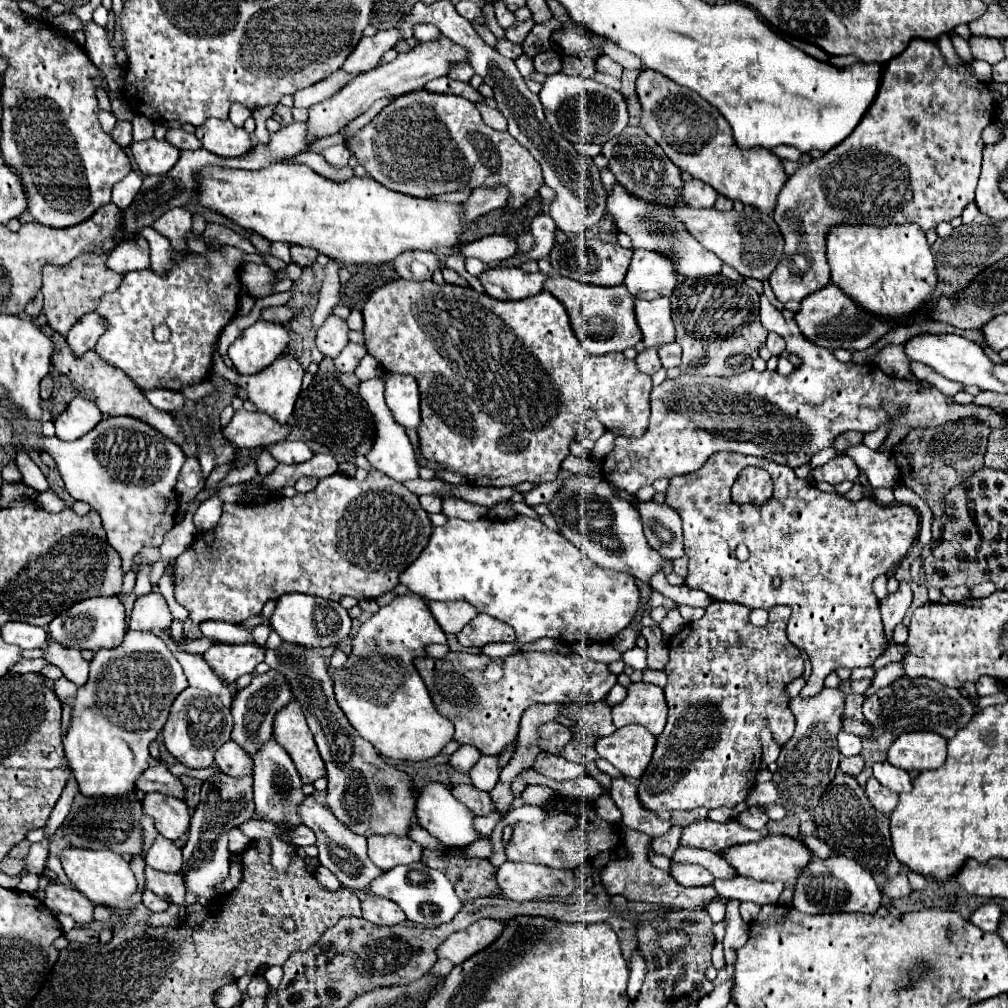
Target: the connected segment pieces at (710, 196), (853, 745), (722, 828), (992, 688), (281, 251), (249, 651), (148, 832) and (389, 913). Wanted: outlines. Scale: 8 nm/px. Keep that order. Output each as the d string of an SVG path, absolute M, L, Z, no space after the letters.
M692 178L692 180L684 182L678 200L690 208L712 208L716 202L716 196L718 194L712 190L712 186Z
M840 732L838 746L842 756L858 756L862 752L862 740L850 732Z
M706 818L706 820L698 820L682 830L680 846L692 846L692 848L710 850L714 854L722 854L736 844L758 842L766 834L768 834L766 828L750 830L750 828L742 826L738 820L718 824L718 822L712 822Z
M982 676L978 682L976 682L976 690L978 690L978 696L990 696L990 694L996 694L1000 690L1000 682L992 676Z
M273 242L270 247L270 254L284 261L291 263L290 245L284 242Z
M212 644L204 660L224 682L236 682L238 676L254 672L264 660L264 650L258 644Z
M144 814L144 816L142 816L143 848L140 854L146 854L157 835L158 832L154 827L154 820L152 820L148 814Z
M370 892L362 898L362 918L374 924L388 924L388 926L406 920L404 912L400 912L400 906L396 902L382 896L374 896Z

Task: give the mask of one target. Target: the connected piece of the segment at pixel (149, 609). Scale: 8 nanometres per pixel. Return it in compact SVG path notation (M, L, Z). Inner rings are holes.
M150 592L136 600L132 614L130 614L130 628L142 632L166 632L172 624L172 616L168 610L166 600L158 592Z

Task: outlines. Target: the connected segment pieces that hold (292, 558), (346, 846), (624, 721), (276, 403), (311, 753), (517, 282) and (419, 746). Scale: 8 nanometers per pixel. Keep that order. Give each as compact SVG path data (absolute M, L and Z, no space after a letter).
M372 470L368 474L366 480L358 482L356 478L352 476L344 476L340 472L336 472L336 476L326 476L324 480L318 482L318 486L310 492L304 492L304 494L296 494L292 498L284 498L284 496L276 496L276 498L270 498L268 502L264 504L258 504L258 502L224 502L224 508L222 508L222 516L220 516L220 522L212 528L212 530L206 530L202 534L198 534L192 542L192 546L188 546L172 564L172 580L174 580L174 596L176 596L176 602L180 602L188 612L190 612L190 620L192 620L192 626L200 626L202 622L206 620L222 620L222 622L232 622L232 624L240 624L244 622L246 618L250 616L256 616L262 612L262 606L270 600L270 598L278 598L282 594L288 594L288 592L302 592L302 594L316 594L316 596L322 596L322 598L328 598L328 600L340 600L342 596L352 596L356 600L376 600L378 596L386 594L386 592L392 592L396 586L398 586L398 580L396 580L396 574L400 576L404 568L408 568L408 564L412 564L412 560L416 560L418 552L424 550L424 546L428 544L428 538L432 534L432 524L428 520L428 514L420 508L418 504L418 496L412 494L404 484L396 484L392 478L388 478L384 472L378 472L378 470Z
M308 796L300 808L300 814L302 814L302 822L316 834L316 846L320 850L320 864L324 864L334 876L338 876L340 884L344 888L350 888L350 890L368 890L370 882L376 878L376 876L382 876L384 870L380 870L378 866L374 866L370 860L368 860L368 854L366 854L366 838L364 836L358 836L354 832L350 832L348 828L344 828L344 824L340 824L332 812L318 804L312 796Z
M632 682L626 698L612 708L614 726L622 728L628 724L640 724L654 736L664 730L668 706L662 688L646 682Z
M280 356L280 360L276 360L276 364L270 364L268 368L264 368L264 372L258 372L252 376L238 374L236 384L246 390L248 400L254 402L254 406L260 412L268 414L278 424L288 424L288 418L292 416L292 410L294 410L294 402L302 390L302 376L304 376L304 370L296 358Z
M296 700L286 704L274 718L274 740L288 752L304 784L326 776L324 762L314 744L314 736L306 726L306 718Z
M500 268L488 270L480 276L486 294L496 300L524 300L528 296L536 296L542 290L544 274L528 274L520 268Z
M414 594L398 596L360 626L346 664L332 670L338 706L356 732L386 758L426 760L440 754L454 736L452 722L436 712L414 666L414 658L426 656L430 644L446 644L446 634L432 620L426 600Z

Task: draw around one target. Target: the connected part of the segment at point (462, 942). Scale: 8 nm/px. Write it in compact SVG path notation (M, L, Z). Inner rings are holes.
M484 918L478 920L476 924L468 926L466 930L454 932L450 934L436 950L438 958L446 958L452 964L462 964L468 956L480 952L482 948L486 948L488 944L492 944L492 940L496 940L496 936L500 934L502 922L496 922L492 918Z

